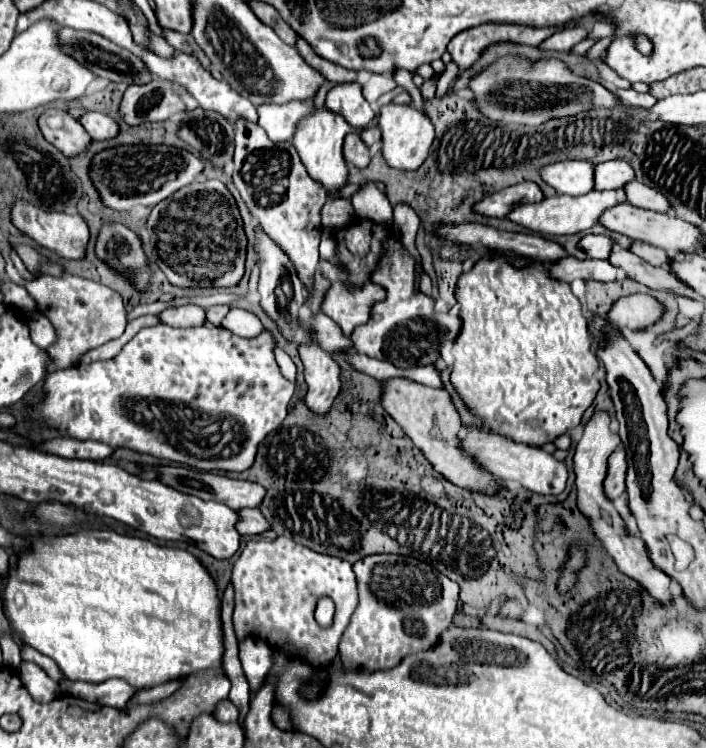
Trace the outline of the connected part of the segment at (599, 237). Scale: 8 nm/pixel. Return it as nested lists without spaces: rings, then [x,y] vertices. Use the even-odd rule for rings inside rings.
[[[587,234],[579,242],[579,248],[583,248],[589,258],[609,258],[613,246],[615,246],[615,240],[603,234]]]

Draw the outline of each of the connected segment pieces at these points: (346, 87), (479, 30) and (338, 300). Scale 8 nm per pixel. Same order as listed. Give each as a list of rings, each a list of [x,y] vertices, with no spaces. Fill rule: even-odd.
[[[359,82],[335,84],[333,88],[329,88],[325,104],[329,110],[341,114],[357,130],[369,126],[369,122],[375,118],[375,112],[365,100],[363,86]]]
[[[489,22],[489,24],[473,26],[469,30],[459,32],[455,38],[451,38],[447,50],[451,52],[453,62],[457,62],[461,70],[465,70],[479,58],[481,50],[493,42],[513,40],[513,42],[521,42],[521,44],[541,44],[543,38],[549,38],[551,34],[555,34],[559,30],[563,30],[563,28],[559,28],[559,26],[529,28],[523,24]]]
[[[373,282],[371,286],[363,286],[363,290],[351,290],[345,284],[331,284],[321,302],[321,312],[335,320],[345,336],[351,336],[355,326],[369,320],[371,306],[383,298],[385,290]]]

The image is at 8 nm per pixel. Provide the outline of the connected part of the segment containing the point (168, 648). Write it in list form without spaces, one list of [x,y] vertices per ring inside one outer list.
[[[79,530],[77,534],[69,536],[57,536],[57,538],[35,538],[33,550],[29,554],[23,554],[19,558],[19,566],[15,570],[9,570],[9,578],[3,590],[5,598],[5,610],[11,618],[15,630],[21,634],[23,644],[33,646],[41,654],[53,658],[63,674],[69,680],[81,680],[81,682],[105,682],[109,678],[123,678],[127,684],[135,688],[135,692],[145,688],[155,688],[167,682],[181,682],[193,672],[199,670],[217,670],[223,668],[223,652],[225,652],[225,634],[223,634],[223,620],[221,620],[221,600],[219,600],[219,588],[213,574],[199,562],[197,556],[183,548],[171,548],[171,546],[159,546],[145,538],[135,536],[123,536],[111,530]]]

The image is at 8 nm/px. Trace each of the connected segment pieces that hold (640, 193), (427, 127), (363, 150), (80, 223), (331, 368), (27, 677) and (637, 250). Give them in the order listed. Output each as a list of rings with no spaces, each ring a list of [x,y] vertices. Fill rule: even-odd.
[[[631,180],[625,186],[625,190],[627,190],[629,202],[637,208],[645,208],[645,210],[653,210],[653,212],[673,212],[673,206],[667,200],[667,196],[651,186],[645,186],[637,180]]]
[[[389,102],[379,110],[379,128],[383,134],[383,156],[389,166],[403,170],[417,170],[421,162],[427,158],[427,150],[435,138],[435,128],[429,116],[411,104],[395,104]]]
[[[349,132],[345,136],[345,144],[343,144],[343,154],[345,160],[357,168],[365,168],[371,160],[369,156],[369,148],[365,146],[365,142],[359,138],[357,132]]]
[[[17,202],[13,206],[11,214],[13,214],[13,224],[23,234],[33,238],[37,244],[53,250],[57,256],[67,258],[67,260],[83,260],[85,258],[85,250],[89,244],[89,226],[87,226],[87,220],[83,216],[45,212],[45,210],[39,210],[37,206],[31,206],[27,202]]]
[[[311,340],[301,342],[301,360],[305,366],[305,382],[309,386],[305,398],[307,406],[317,414],[327,412],[341,386],[339,366],[325,350],[319,350],[319,346],[315,346]]]
[[[21,662],[19,664],[19,678],[21,682],[27,686],[29,694],[37,700],[37,702],[51,702],[51,698],[57,698],[59,692],[59,684],[53,682],[45,670],[33,662]]]
[[[633,242],[631,252],[641,256],[645,262],[649,262],[651,266],[657,266],[657,268],[669,268],[671,262],[673,262],[671,254],[667,254],[661,248],[655,248],[651,244],[645,244],[645,242]]]

